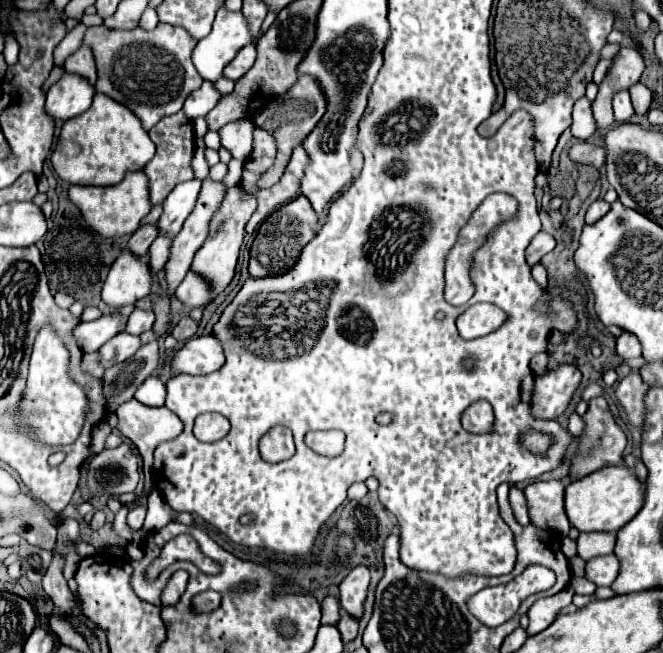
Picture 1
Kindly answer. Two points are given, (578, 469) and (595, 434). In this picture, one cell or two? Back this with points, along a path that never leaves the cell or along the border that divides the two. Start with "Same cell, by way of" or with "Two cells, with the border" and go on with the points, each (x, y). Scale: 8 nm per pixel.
Same cell, by way of (584, 452)

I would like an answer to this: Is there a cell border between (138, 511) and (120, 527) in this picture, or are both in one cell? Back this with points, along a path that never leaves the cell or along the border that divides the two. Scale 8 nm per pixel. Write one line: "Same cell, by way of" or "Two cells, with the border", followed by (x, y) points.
Two cells, with the border (129, 510), (129, 514), (127, 514), (127, 524), (129, 525), (129, 528), (131, 528), (131, 530), (134, 531), (141, 530), (142, 528)

